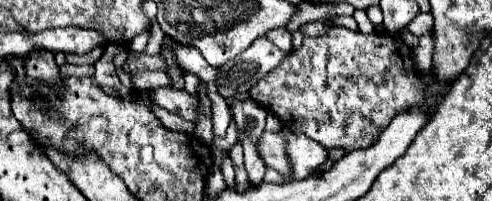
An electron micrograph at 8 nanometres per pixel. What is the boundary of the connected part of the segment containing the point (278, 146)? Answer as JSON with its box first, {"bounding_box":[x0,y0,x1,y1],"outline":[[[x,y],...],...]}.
{"bounding_box":[258,132,290,176],"outline":[[[262,132],[260,140],[258,140],[258,154],[262,156],[264,164],[278,170],[282,176],[290,174],[290,164],[286,164],[286,152],[284,152],[282,144],[282,132],[272,134],[272,132]]]}

